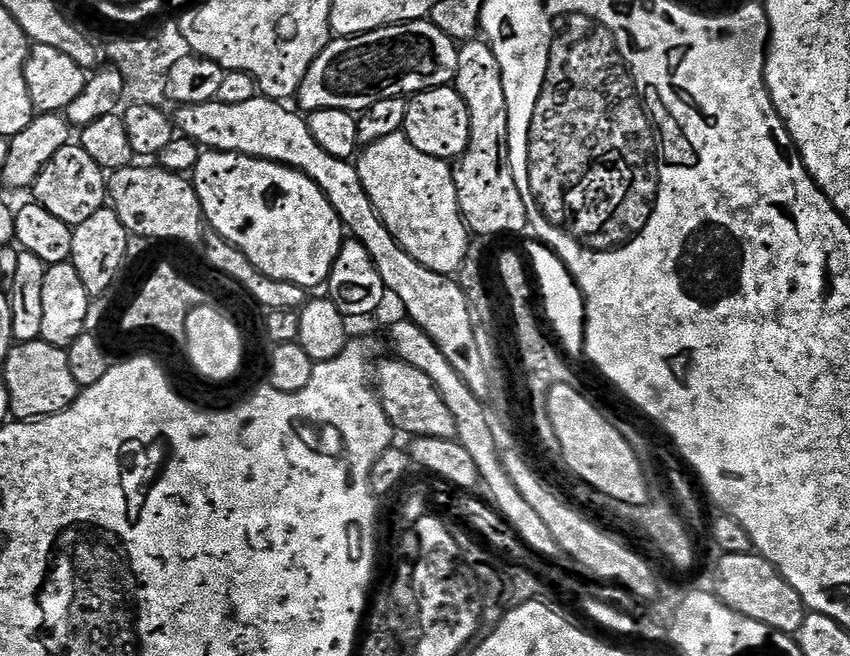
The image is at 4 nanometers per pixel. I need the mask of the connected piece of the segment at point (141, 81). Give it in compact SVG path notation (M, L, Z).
M172 22L153 36L136 36L133 40L116 40L109 46L111 63L119 69L124 79L123 99L138 106L163 105L166 100L166 78L171 68L190 55L186 38L182 38L179 23Z

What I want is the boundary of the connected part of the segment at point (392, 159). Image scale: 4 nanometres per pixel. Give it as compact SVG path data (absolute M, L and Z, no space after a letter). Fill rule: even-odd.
M399 131L365 147L359 153L355 165L362 178L362 186L366 186L366 194L370 194L370 202L374 202L376 213L382 218L390 234L394 234L402 250L410 254L410 258L422 262L422 266L441 272L444 276L459 273L464 267L464 259L468 253L470 233L460 213L449 161L422 154L422 150L417 150L414 142L406 139L403 131Z

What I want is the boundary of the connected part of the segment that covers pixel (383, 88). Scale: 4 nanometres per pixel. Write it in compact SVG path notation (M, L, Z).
M428 18L411 20L405 24L391 24L357 36L333 38L322 50L322 54L314 58L310 70L306 70L306 78L302 78L298 93L298 101L300 100L301 104L299 107L308 114L331 108L361 114L383 99L411 98L416 93L431 88L447 88L456 79L459 53L457 41L442 34L442 30L438 30L438 26L434 26Z

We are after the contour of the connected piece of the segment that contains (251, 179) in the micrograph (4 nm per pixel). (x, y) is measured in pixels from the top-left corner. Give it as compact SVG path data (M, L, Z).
M204 150L190 173L190 179L196 187L207 227L242 250L242 254L246 254L246 258L250 258L250 262L254 262L264 276L294 282L309 290L315 290L319 284L321 287L327 281L334 258L338 258L338 250L344 245L346 229L334 206L330 206L326 194L315 182L306 178L306 174L284 164L243 156L237 152Z

